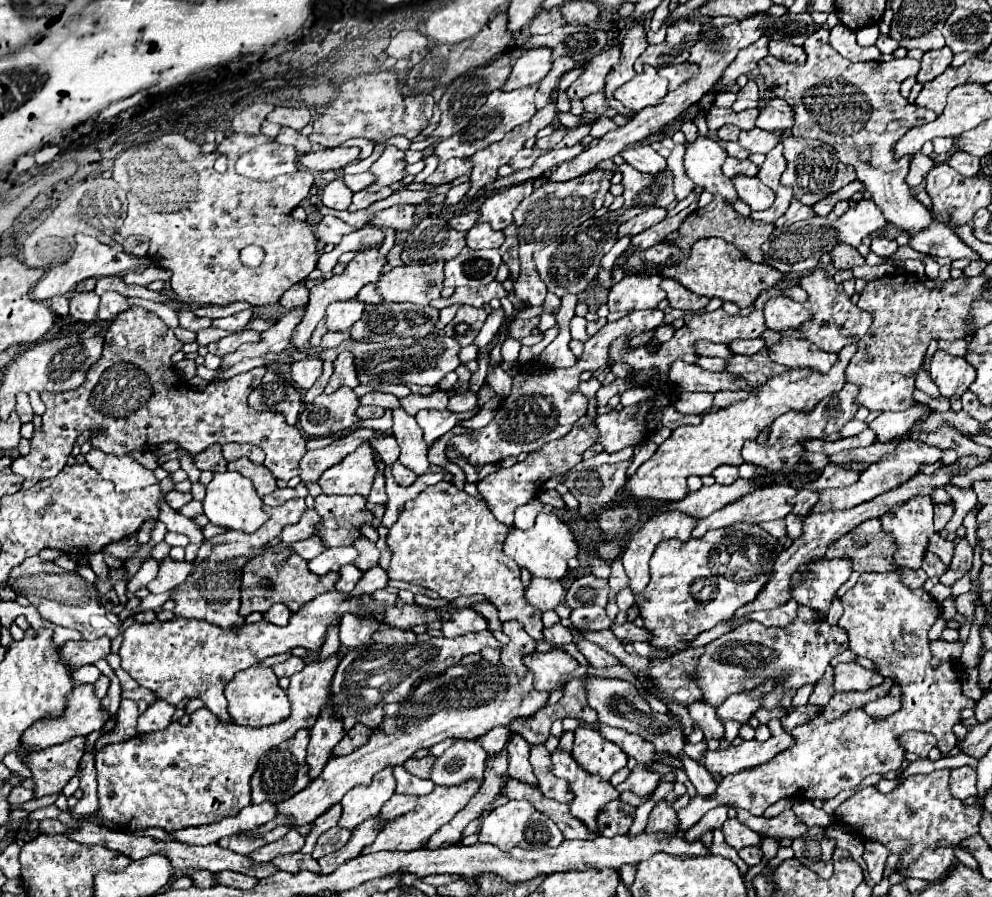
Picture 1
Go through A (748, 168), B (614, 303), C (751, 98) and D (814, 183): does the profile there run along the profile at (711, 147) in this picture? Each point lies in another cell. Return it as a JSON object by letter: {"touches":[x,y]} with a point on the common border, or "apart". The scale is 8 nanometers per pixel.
{"A":{"touches":[722,169]},"B":"apart","C":"apart","D":"apart"}

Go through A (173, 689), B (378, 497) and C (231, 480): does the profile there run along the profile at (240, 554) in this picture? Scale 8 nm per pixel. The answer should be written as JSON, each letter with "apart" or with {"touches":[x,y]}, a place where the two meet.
{"A":{"touches":[210,622]},"B":"apart","C":{"touches":[257,528]}}

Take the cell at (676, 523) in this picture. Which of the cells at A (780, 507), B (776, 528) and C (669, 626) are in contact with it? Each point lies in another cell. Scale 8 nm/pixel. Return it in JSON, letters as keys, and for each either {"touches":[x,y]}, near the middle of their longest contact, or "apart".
{"A":{"touches":[694,528]},"B":"apart","C":{"touches":[652,555]}}

